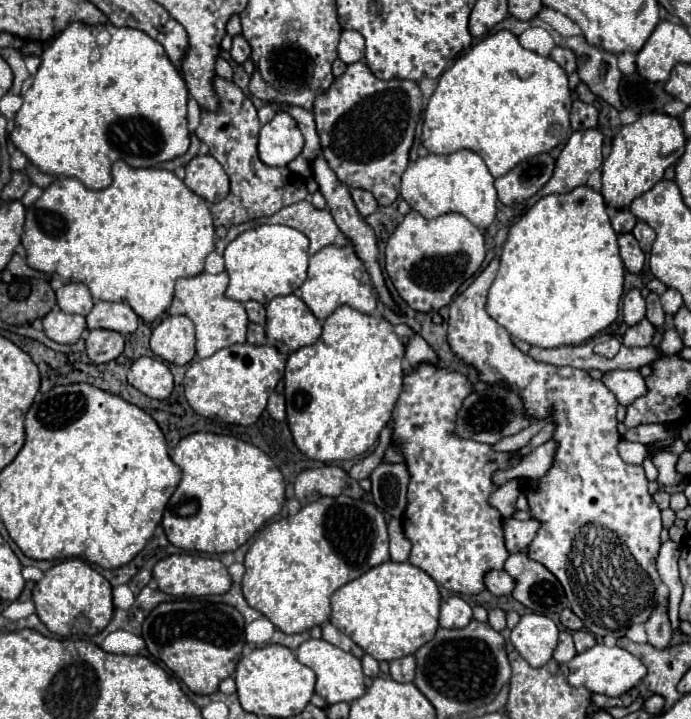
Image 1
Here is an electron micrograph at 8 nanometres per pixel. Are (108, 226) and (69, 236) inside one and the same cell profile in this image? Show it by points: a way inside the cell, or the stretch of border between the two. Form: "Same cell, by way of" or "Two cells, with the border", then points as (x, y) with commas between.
Same cell, by way of (103, 239), (92, 235), (76, 226)

